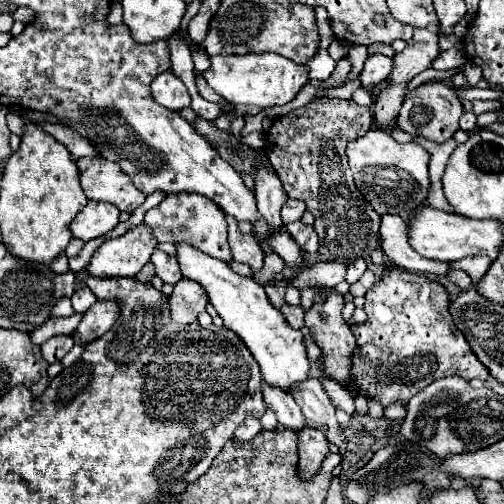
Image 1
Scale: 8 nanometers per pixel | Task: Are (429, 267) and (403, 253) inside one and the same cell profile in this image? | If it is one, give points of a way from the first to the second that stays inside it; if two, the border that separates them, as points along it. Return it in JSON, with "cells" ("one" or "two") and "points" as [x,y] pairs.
{"cells":"one","points":[[408,263]]}

